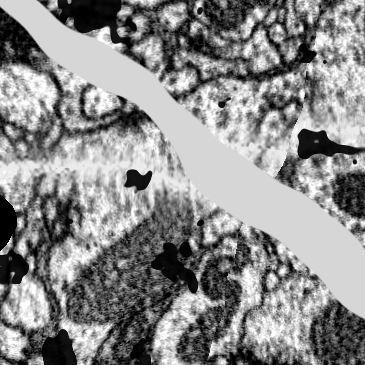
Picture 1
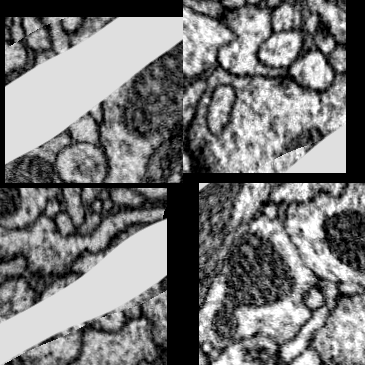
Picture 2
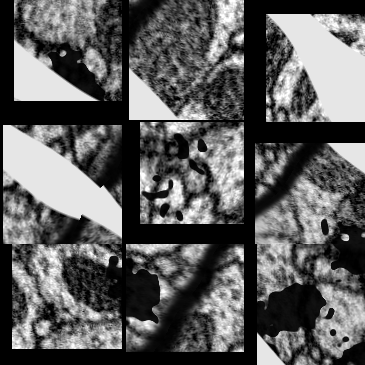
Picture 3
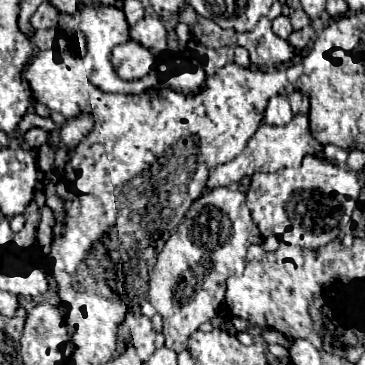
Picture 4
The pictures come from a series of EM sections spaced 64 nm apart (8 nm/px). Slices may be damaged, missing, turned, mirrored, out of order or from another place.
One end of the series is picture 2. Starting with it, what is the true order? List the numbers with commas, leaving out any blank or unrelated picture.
2, 3, 4, 1

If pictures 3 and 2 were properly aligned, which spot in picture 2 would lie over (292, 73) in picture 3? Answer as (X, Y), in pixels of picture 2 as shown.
(207, 316)

